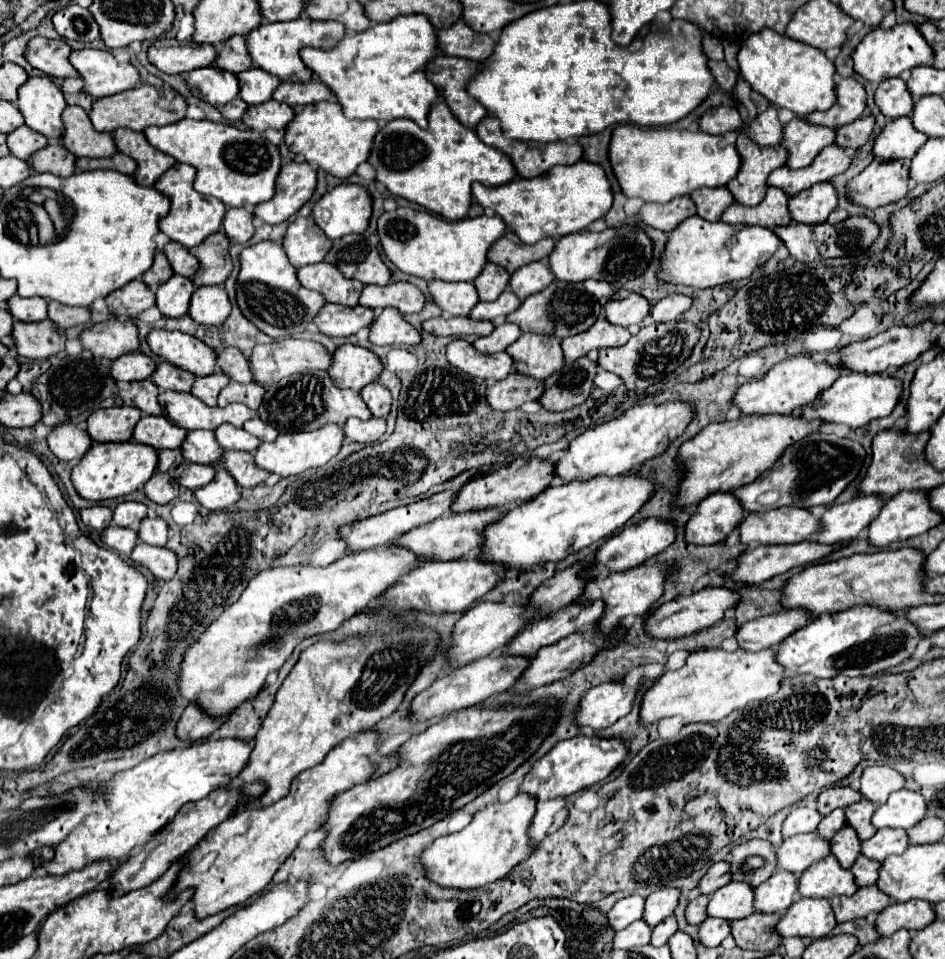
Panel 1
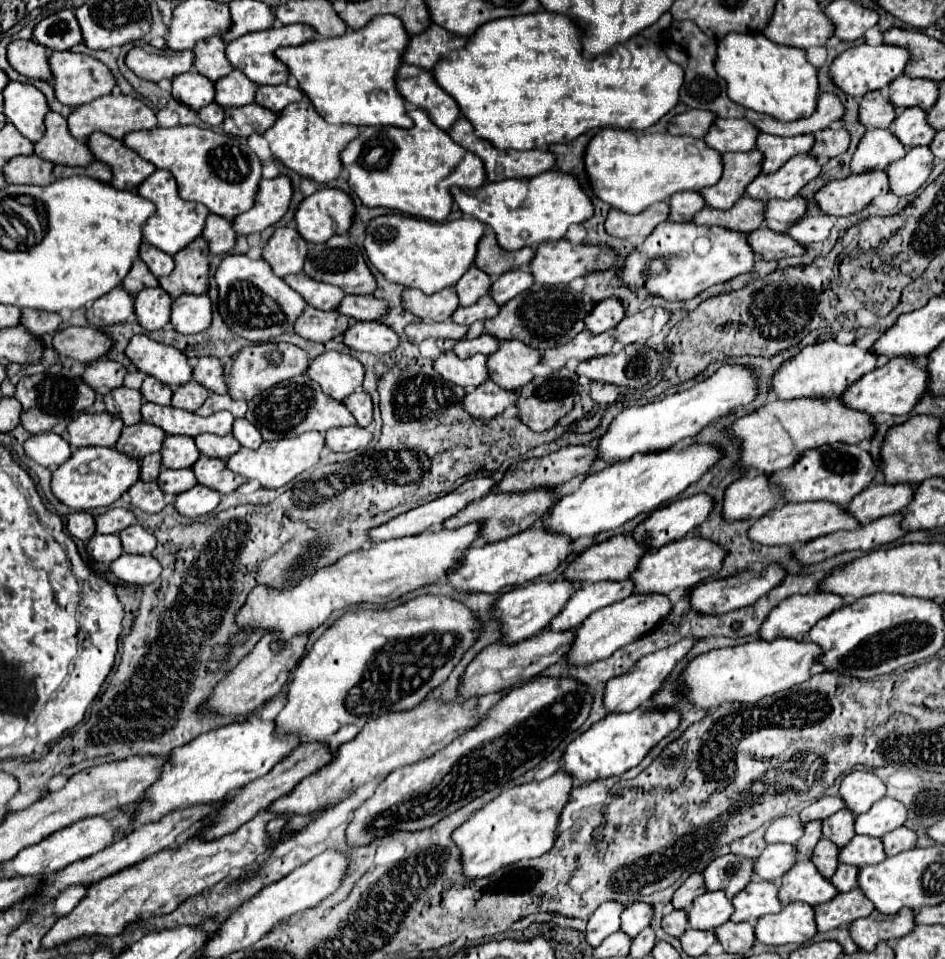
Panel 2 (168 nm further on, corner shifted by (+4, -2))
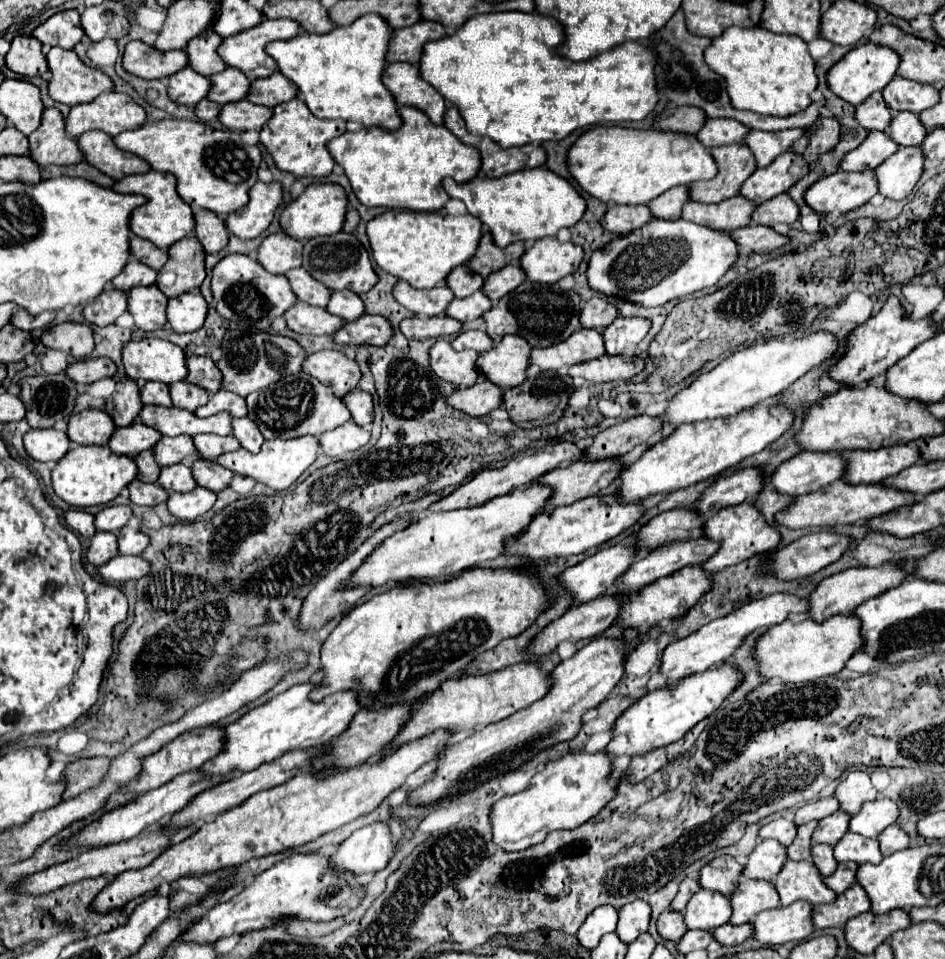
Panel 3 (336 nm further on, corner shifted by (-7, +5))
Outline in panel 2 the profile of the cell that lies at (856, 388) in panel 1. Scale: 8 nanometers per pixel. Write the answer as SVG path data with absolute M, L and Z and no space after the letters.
M896 357L896 359L890 359L886 365L876 367L874 371L866 373L856 383L852 383L846 389L846 393L840 397L840 401L846 407L866 411L870 415L878 415L878 413L906 415L916 407L916 403L926 393L928 393L928 369L918 367L914 363L914 357Z

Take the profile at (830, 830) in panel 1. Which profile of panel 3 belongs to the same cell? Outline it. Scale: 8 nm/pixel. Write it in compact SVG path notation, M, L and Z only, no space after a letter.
M813 820L813 822L807 822L805 826L799 826L797 838L795 838L793 844L787 848L787 856L789 856L791 860L803 860L803 858L809 858L811 846L813 846L811 834L813 834L815 826L817 826L815 820Z

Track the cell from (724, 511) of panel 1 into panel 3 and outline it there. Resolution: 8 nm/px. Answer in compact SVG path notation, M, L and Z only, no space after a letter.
M803 452L785 460L771 474L771 484L779 494L801 496L839 480L843 470L845 464L839 452Z

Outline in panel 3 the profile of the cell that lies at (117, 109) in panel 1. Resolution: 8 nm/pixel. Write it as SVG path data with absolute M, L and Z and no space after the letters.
M105 92L91 102L73 106L67 120L67 134L81 136L89 130L103 130L117 136L145 124L147 112L129 94Z

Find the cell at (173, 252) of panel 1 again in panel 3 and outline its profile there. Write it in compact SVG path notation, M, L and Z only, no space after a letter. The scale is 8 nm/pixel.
M131 236L131 254L155 270L161 270L163 264L167 262L165 250L157 248L153 242L147 242L145 238L139 238L139 236Z

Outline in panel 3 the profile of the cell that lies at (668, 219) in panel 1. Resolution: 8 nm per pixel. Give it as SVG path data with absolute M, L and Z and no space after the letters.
M609 206L607 214L603 216L601 224L615 234L627 236L629 232L645 226L655 216L651 214L649 206Z

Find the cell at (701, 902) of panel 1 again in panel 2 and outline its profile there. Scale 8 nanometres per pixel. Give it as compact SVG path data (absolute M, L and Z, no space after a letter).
M678 909L670 911L662 917L662 929L672 937L680 937L686 931L686 913Z

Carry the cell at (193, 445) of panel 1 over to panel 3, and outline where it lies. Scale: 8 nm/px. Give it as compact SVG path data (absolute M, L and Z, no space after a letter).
M163 436L157 444L155 444L155 460L159 466L171 466L171 464L179 464L185 458L199 458L199 450L193 444L191 436Z

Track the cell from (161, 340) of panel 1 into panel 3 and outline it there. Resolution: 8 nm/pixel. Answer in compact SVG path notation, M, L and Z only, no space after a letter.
M141 338L123 348L125 374L131 380L159 380L173 384L187 378L185 352L167 340Z

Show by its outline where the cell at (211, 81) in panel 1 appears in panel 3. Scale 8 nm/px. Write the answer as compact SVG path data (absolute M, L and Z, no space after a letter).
M183 68L169 78L169 96L177 104L197 106L211 90L209 78L193 72L191 68Z

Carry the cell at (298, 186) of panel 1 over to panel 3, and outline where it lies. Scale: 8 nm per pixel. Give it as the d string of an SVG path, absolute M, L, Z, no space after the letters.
M257 182L251 188L251 200L237 212L227 216L227 230L243 240L257 238L267 230L275 218L277 208L283 204L283 186L279 182Z

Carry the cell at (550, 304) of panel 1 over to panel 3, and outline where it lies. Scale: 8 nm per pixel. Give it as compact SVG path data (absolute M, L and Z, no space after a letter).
M525 280L515 292L503 296L489 312L483 314L487 322L487 334L499 342L505 334L517 334L525 338L533 348L545 348L567 340L573 332L581 328L583 300L575 290L553 290L549 284L535 284Z

